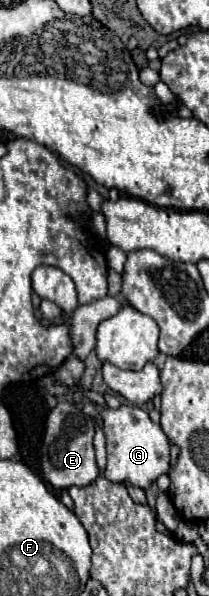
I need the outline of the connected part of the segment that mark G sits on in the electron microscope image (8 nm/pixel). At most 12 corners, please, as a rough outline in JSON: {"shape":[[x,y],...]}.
{"shape":[[136,405],[98,407],[104,477],[148,489],[170,469],[168,437]]}

